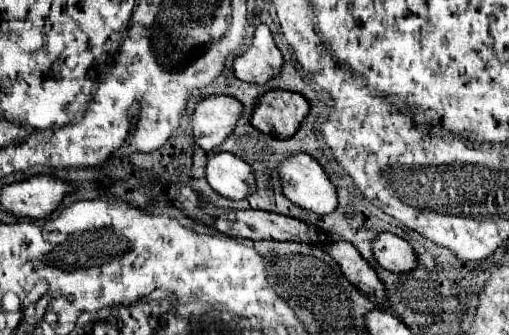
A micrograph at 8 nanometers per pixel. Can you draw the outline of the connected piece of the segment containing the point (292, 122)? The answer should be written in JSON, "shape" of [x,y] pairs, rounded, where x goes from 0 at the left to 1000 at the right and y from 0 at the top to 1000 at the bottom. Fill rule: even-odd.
{"shape":[[[532,266],[509,290],[489,367],[525,403],[572,409],[603,331],[607,307],[595,284],[556,266]]]}

